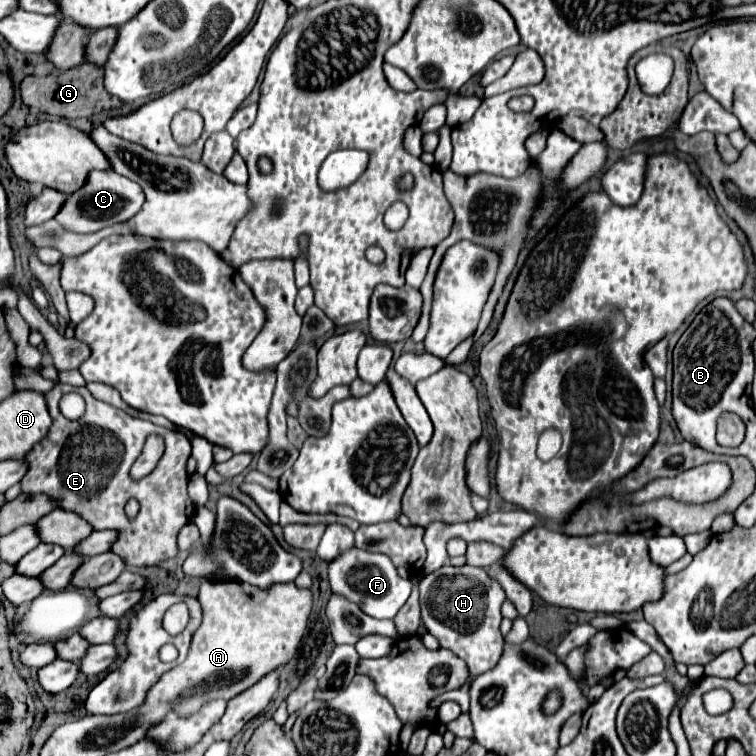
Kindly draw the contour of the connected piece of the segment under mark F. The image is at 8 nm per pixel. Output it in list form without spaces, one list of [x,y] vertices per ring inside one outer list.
[[[351,548],[329,564],[329,584],[333,594],[355,602],[371,618],[395,618],[397,610],[401,610],[411,594],[411,578],[401,578],[385,554],[365,552],[357,548]]]

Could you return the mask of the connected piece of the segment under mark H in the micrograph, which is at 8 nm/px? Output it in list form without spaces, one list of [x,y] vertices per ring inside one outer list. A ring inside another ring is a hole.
[[[445,564],[421,580],[419,592],[421,592],[421,618],[427,626],[427,632],[433,634],[441,642],[441,648],[447,648],[447,650],[455,652],[459,658],[463,658],[469,666],[471,676],[479,676],[479,674],[491,670],[499,662],[499,658],[503,654],[503,644],[505,644],[505,640],[499,632],[499,624],[503,618],[501,604],[507,600],[507,596],[505,596],[505,590],[501,588],[501,584],[497,580],[493,580],[493,576],[487,574],[485,568],[473,568],[473,566],[455,568],[451,564]]]

